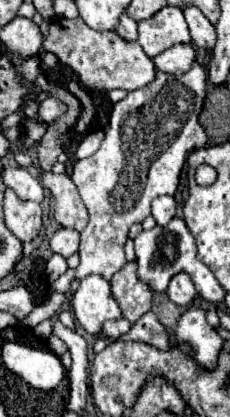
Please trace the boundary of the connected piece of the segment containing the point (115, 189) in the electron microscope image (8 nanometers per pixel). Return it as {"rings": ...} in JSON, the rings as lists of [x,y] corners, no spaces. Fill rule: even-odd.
{"rings":[[[194,64],[190,72],[180,74],[180,76],[172,76],[172,74],[156,70],[156,78],[152,84],[128,92],[124,100],[114,104],[110,126],[106,128],[106,138],[102,140],[98,152],[92,154],[90,158],[78,160],[72,172],[72,180],[78,186],[78,194],[90,214],[90,222],[80,232],[80,264],[78,268],[68,268],[52,284],[56,292],[66,292],[76,278],[84,278],[90,274],[98,274],[110,280],[112,274],[118,272],[126,264],[124,244],[128,240],[130,226],[136,222],[142,222],[150,214],[150,202],[156,196],[162,196],[162,194],[172,196],[176,192],[178,182],[180,182],[180,172],[188,154],[206,144],[206,132],[198,122],[204,96],[206,96],[206,72],[200,64]]]}

